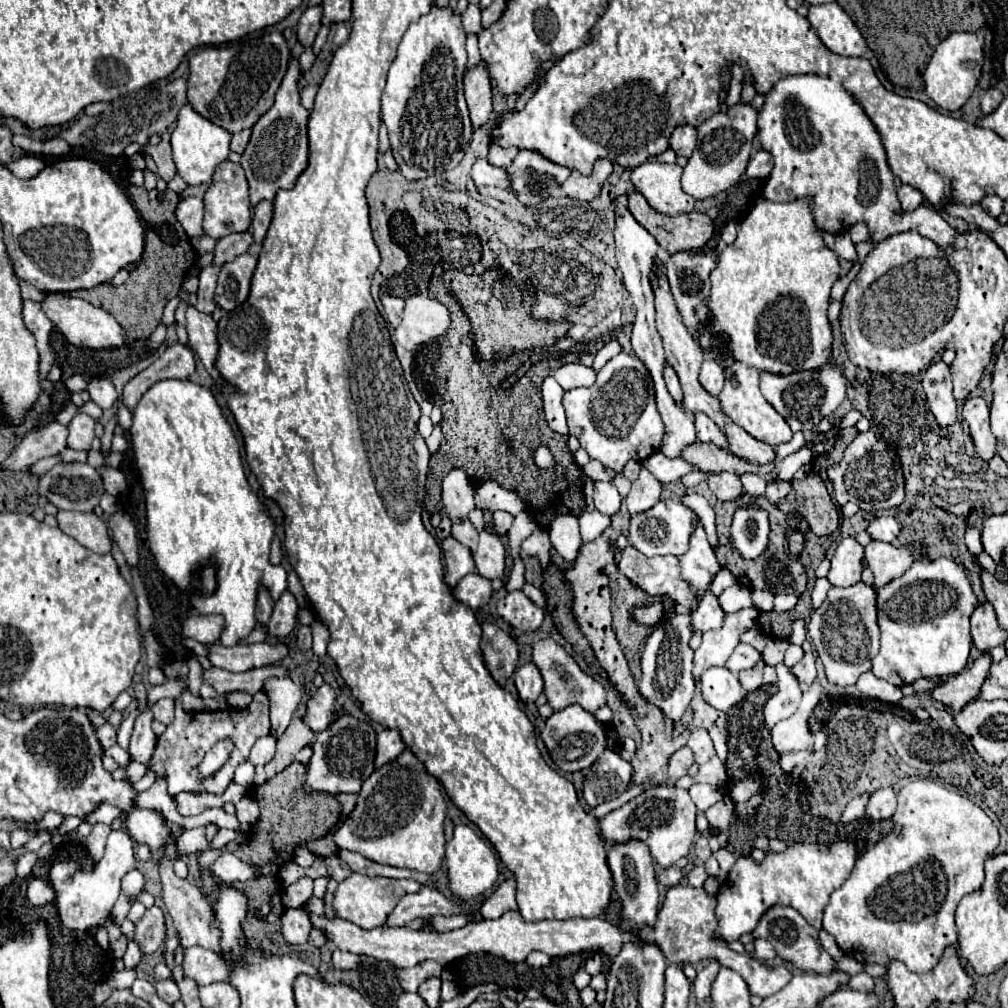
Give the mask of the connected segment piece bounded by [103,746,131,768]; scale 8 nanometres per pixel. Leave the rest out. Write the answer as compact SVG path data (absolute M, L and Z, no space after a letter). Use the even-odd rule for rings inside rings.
M111 746L109 750L104 750L103 755L109 755L121 768L127 768L129 766L129 754L121 748L121 746Z

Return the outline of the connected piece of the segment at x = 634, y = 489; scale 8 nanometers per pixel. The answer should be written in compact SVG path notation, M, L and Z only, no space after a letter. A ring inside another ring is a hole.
M641 468L639 478L633 482L625 498L629 514L635 516L641 512L647 512L649 508L653 508L659 502L659 496L661 496L661 482L651 472Z

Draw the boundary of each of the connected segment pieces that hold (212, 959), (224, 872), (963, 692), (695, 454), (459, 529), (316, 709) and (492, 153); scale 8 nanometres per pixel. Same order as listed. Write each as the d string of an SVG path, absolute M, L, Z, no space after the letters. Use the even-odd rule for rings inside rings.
M191 946L183 952L183 976L193 978L197 984L219 982L225 980L225 962L211 950Z
M221 852L221 856L211 866L213 874L219 878L225 878L225 882L245 882L249 878L255 878L260 874L258 866L249 866L241 862L233 852Z
M983 654L973 664L965 666L959 674L949 676L947 682L941 686L935 686L929 694L933 700L941 702L943 706L953 708L955 712L961 712L965 704L977 698L977 690L981 688L981 682L985 682L991 666L991 656Z
M693 442L689 444L683 452L681 458L689 462L695 470L705 472L705 474L719 474L719 472L733 472L733 474L745 474L753 472L759 476L769 476L773 472L773 466L753 466L749 462L741 462L741 458L733 458L731 452L717 450L717 446L709 446L703 442Z
M465 520L463 524L455 524L453 530L451 530L451 534L453 534L465 548L469 548L471 552L477 550L477 538L479 538L479 532L475 530L475 526L473 526L469 520Z
M323 684L307 702L305 724L313 732L323 732L335 718L335 690L329 684Z
M491 140L487 160L489 160L489 164L493 164L493 166L507 168L507 166L509 166L509 162L513 162L513 158L517 156L517 152L519 152L517 148L501 148L495 140Z

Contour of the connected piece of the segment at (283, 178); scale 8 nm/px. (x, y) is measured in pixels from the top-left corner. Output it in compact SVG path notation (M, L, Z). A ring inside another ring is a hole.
M291 60L289 70L277 90L275 104L257 120L253 126L251 140L241 156L241 166L247 174L251 204L255 206L259 200L273 200L275 192L281 188L293 186L297 174L305 170L305 162L309 156L309 140L307 140L307 120L309 110L299 104L299 70L297 60Z

